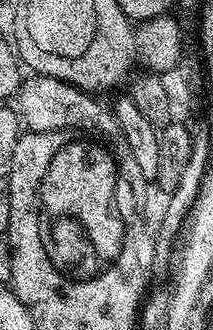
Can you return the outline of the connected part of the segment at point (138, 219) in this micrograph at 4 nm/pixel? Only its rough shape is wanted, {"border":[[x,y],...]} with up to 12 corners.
{"border":[[53,76],[21,81],[31,132],[94,132],[132,194],[112,276],[152,282],[152,234],[173,195],[145,176],[118,120],[97,97]]}

